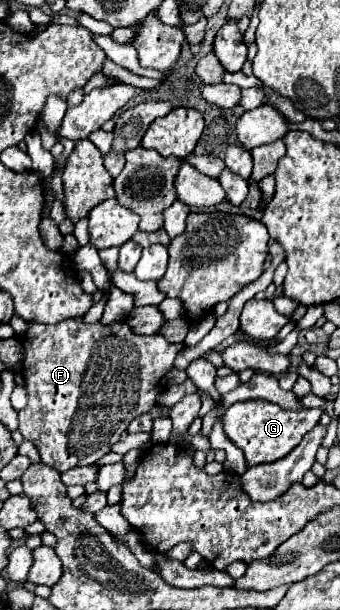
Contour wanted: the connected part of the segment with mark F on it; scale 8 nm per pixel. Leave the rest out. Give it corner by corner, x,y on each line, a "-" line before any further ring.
74,318
74,320
64,320
60,324
30,324
30,330
22,336
22,346
24,346
24,362
22,362
22,374
24,374
24,382
26,382
26,392
28,392
28,406
24,410
18,412
18,430
22,432
24,440
30,440
38,452
44,464
48,464
50,468
64,472
76,466
90,466
96,460
100,460
104,454
110,452
110,446
116,444
122,436
122,432
126,432
126,426
130,424
130,420
134,420
140,414
150,412
150,408
154,406
156,396
168,386
166,380
166,372
174,366
174,358
176,354
184,348
184,344
170,344
162,334
154,334
154,336
136,336
132,332
132,328
126,322
114,322
110,326
104,324
84,324
82,318

